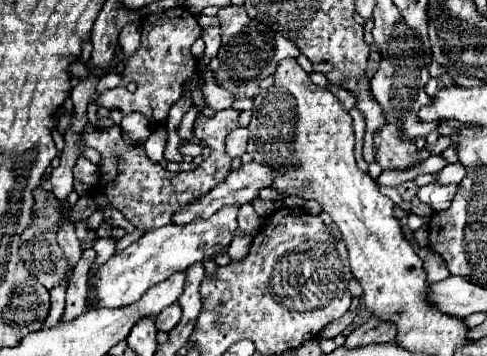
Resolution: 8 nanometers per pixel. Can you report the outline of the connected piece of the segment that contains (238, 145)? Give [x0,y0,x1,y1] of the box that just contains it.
[225,128,247,158]

